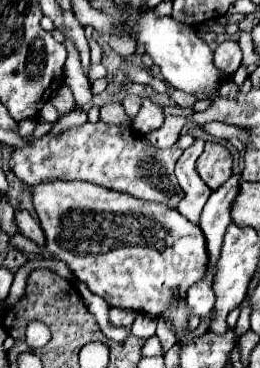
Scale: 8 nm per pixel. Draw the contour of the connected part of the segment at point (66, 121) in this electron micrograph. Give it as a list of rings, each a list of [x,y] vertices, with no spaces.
[[[75,109],[75,111],[63,115],[59,121],[55,121],[51,133],[53,133],[53,135],[61,135],[61,133],[67,131],[69,127],[79,127],[79,125],[83,125],[83,123],[87,123],[87,113],[81,111],[81,109]]]

